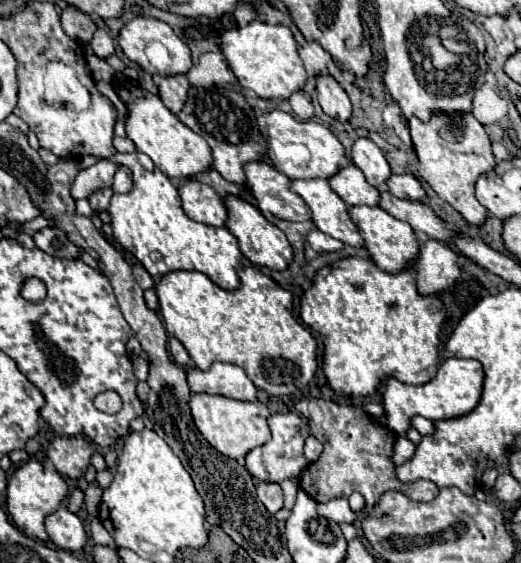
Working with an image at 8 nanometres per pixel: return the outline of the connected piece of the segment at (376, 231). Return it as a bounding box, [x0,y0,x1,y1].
[348,206,418,272]

